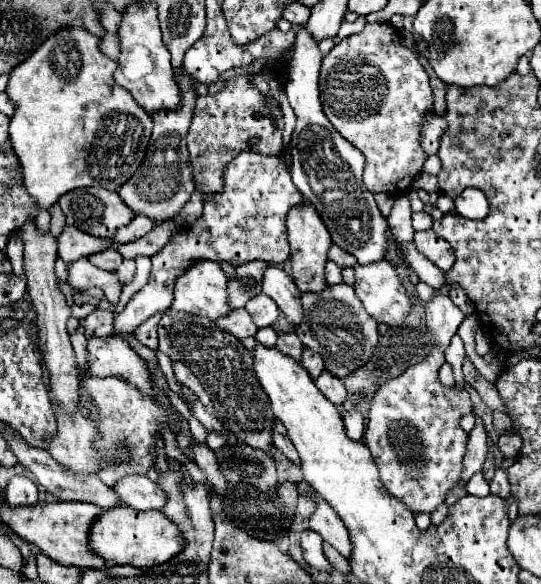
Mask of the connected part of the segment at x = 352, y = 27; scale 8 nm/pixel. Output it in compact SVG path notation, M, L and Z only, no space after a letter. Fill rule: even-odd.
M359 16L355 22L343 22L343 24L341 24L341 28L339 28L339 32L337 32L337 38L335 38L335 42L343 40L343 38L347 38L347 36L351 36L351 34L357 34L357 32L361 32L361 30L365 28L365 24L367 24L365 16Z

